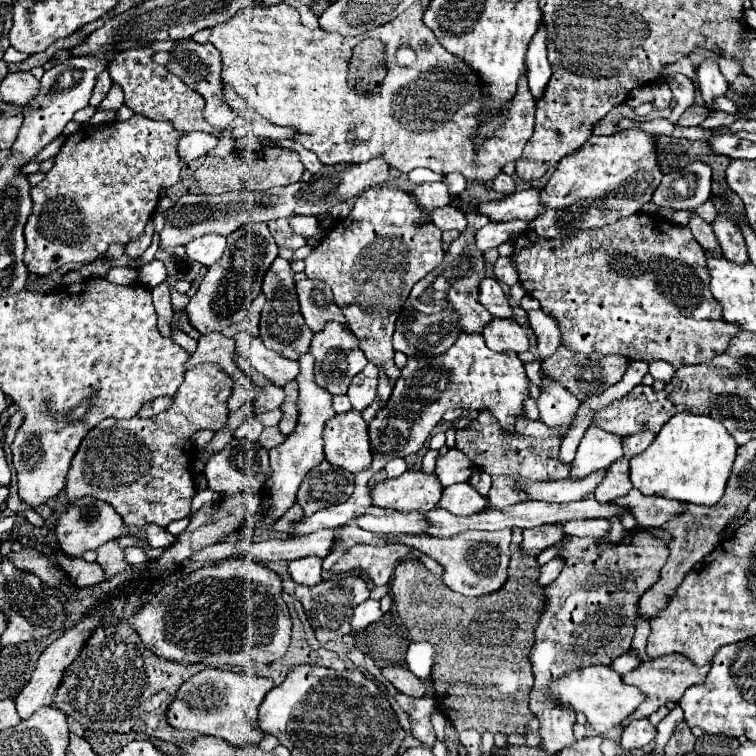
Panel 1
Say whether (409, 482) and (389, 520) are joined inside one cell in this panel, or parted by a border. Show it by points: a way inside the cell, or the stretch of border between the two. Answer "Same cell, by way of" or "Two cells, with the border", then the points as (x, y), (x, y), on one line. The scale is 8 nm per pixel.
Two cells, with the border (372, 505), (375, 505), (376, 507), (383, 507), (391, 510), (401, 511), (404, 513), (421, 511), (426, 514)

